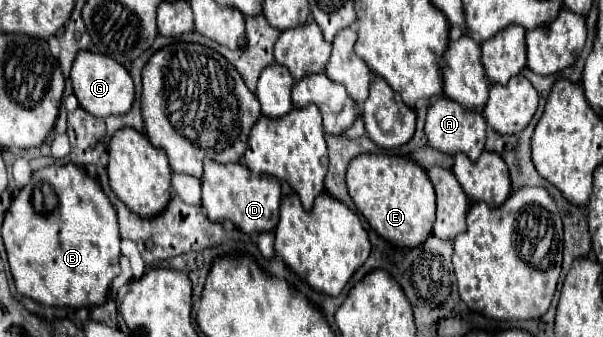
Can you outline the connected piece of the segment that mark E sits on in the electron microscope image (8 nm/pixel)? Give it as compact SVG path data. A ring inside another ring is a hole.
M360 155L346 173L348 193L372 229L398 247L416 247L430 233L436 215L436 193L428 173L408 157Z

